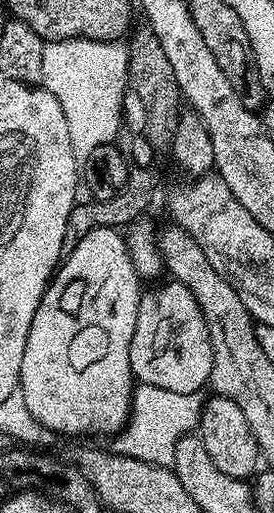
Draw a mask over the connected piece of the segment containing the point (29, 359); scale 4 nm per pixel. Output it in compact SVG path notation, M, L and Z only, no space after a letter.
M118 228L89 231L62 258L33 315L29 339L25 339L19 388L33 417L55 435L117 431L126 424L131 411L129 347L137 327L141 278L135 271L128 242L119 233Z

